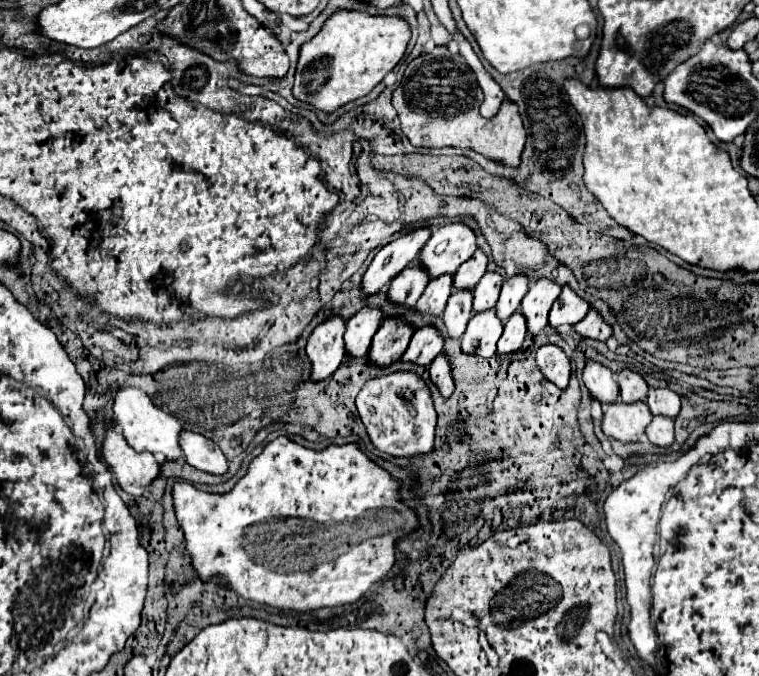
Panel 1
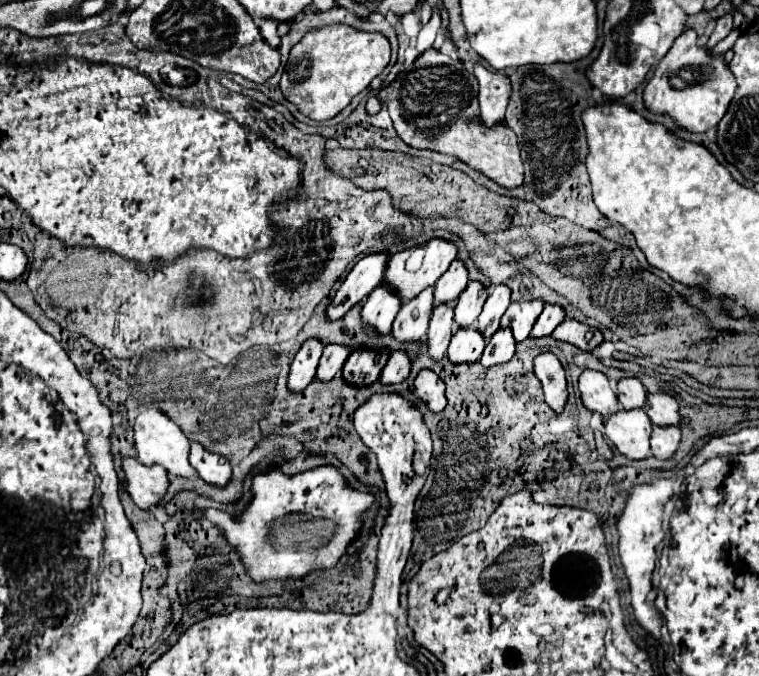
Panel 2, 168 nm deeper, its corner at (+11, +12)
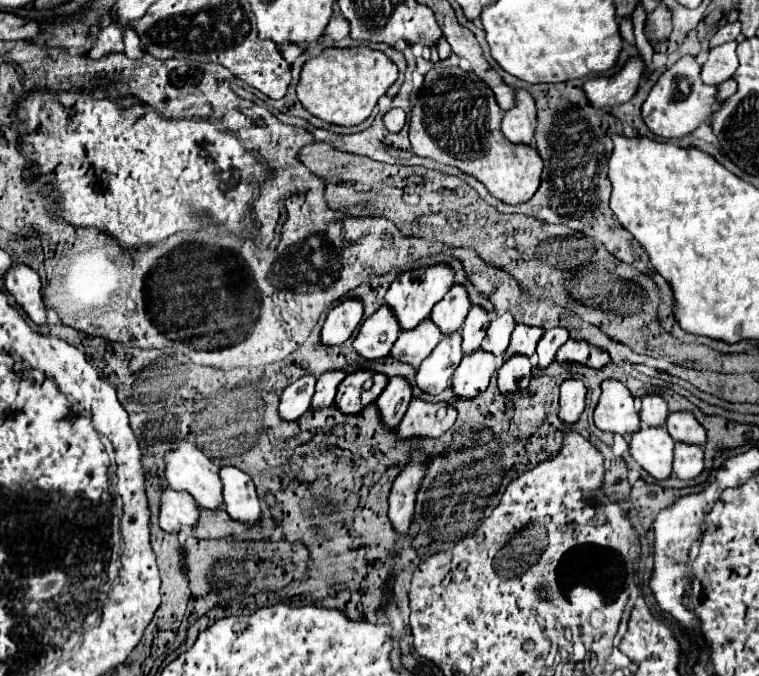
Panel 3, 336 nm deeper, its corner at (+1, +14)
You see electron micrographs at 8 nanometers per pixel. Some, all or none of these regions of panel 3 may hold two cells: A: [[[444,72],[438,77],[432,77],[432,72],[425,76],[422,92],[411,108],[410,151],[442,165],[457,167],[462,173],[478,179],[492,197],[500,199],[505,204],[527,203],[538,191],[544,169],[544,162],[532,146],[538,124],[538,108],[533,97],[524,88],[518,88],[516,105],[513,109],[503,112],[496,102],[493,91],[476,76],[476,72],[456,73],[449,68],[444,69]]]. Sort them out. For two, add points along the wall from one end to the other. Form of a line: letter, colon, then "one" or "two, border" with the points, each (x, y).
A: two, border (503, 112), (500, 123), (501, 132), (513, 144), (531, 146)

